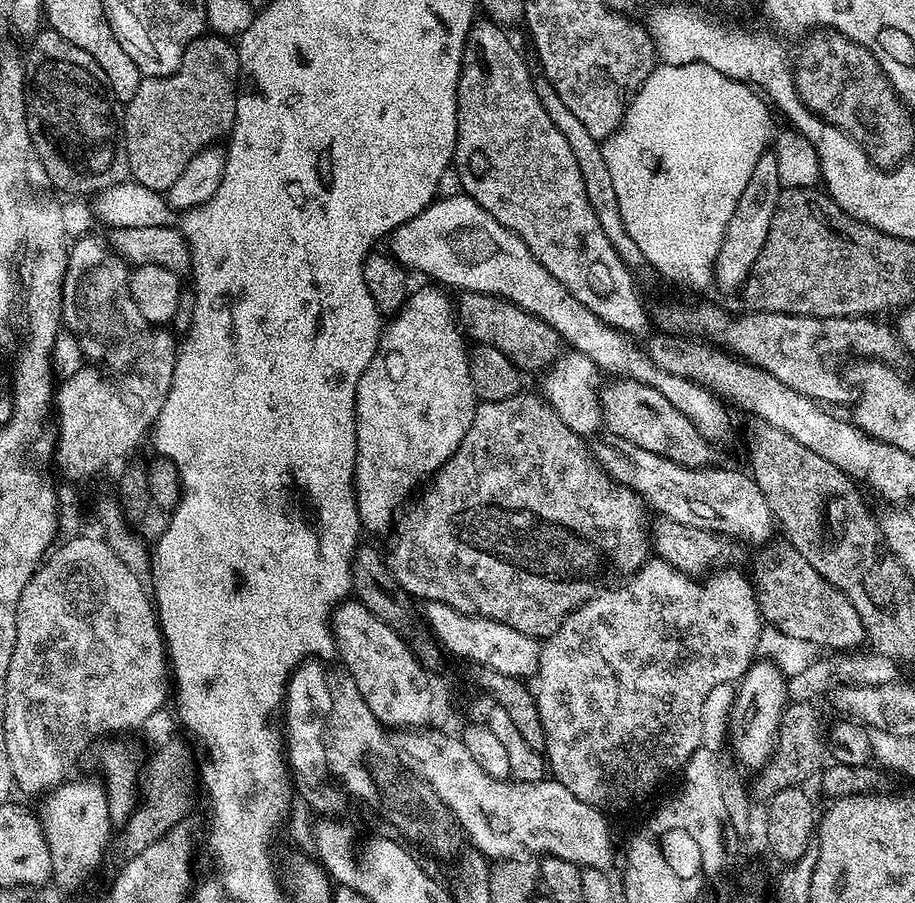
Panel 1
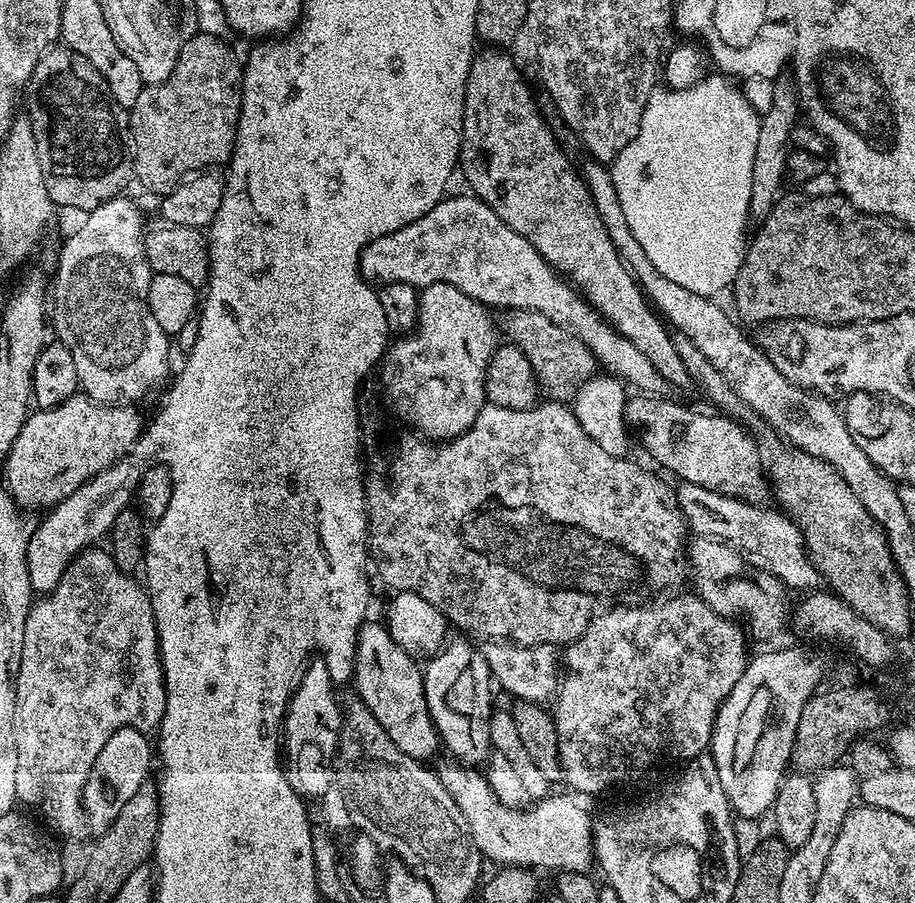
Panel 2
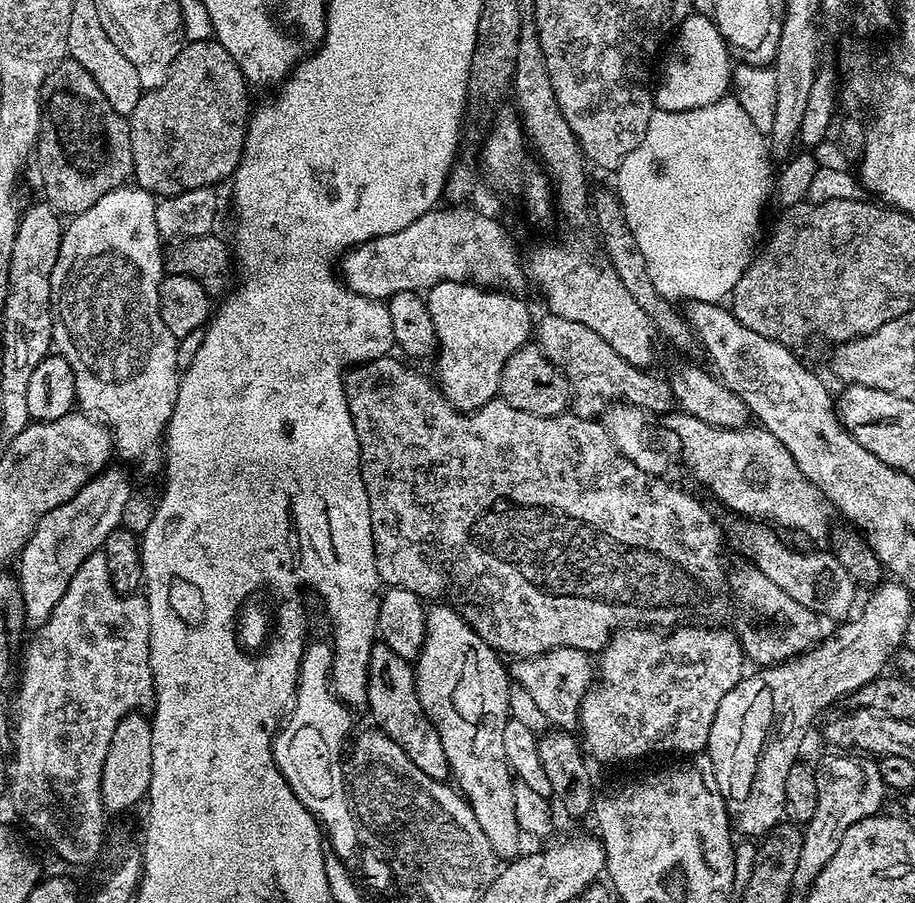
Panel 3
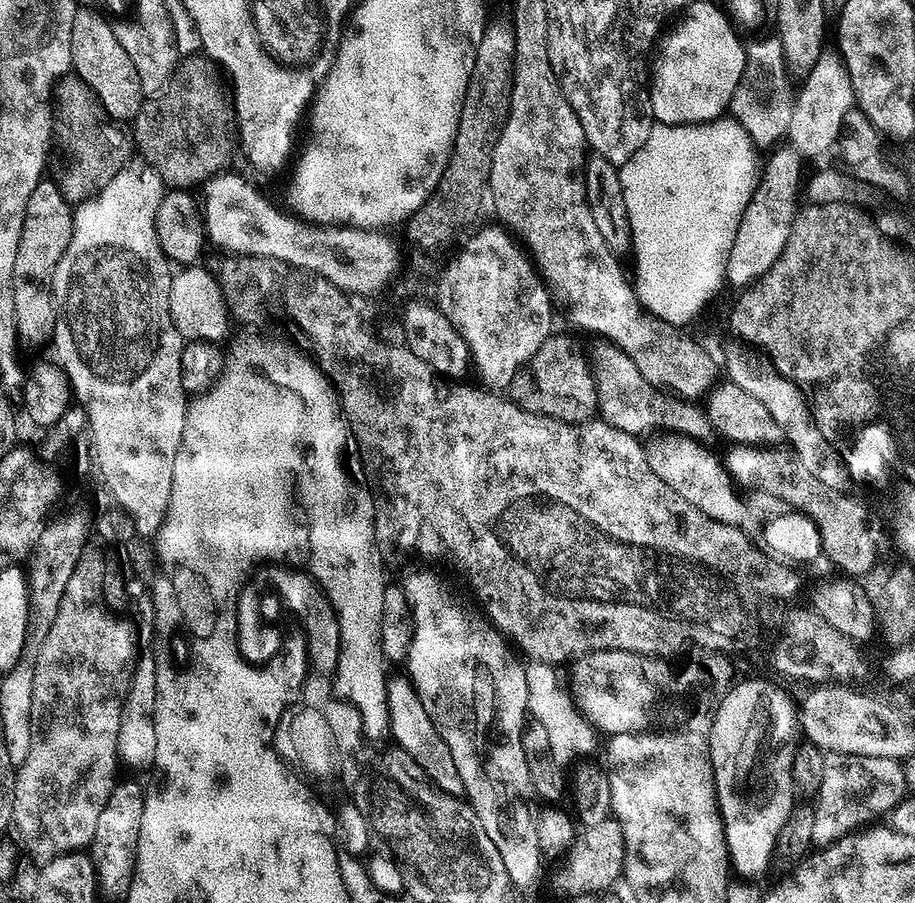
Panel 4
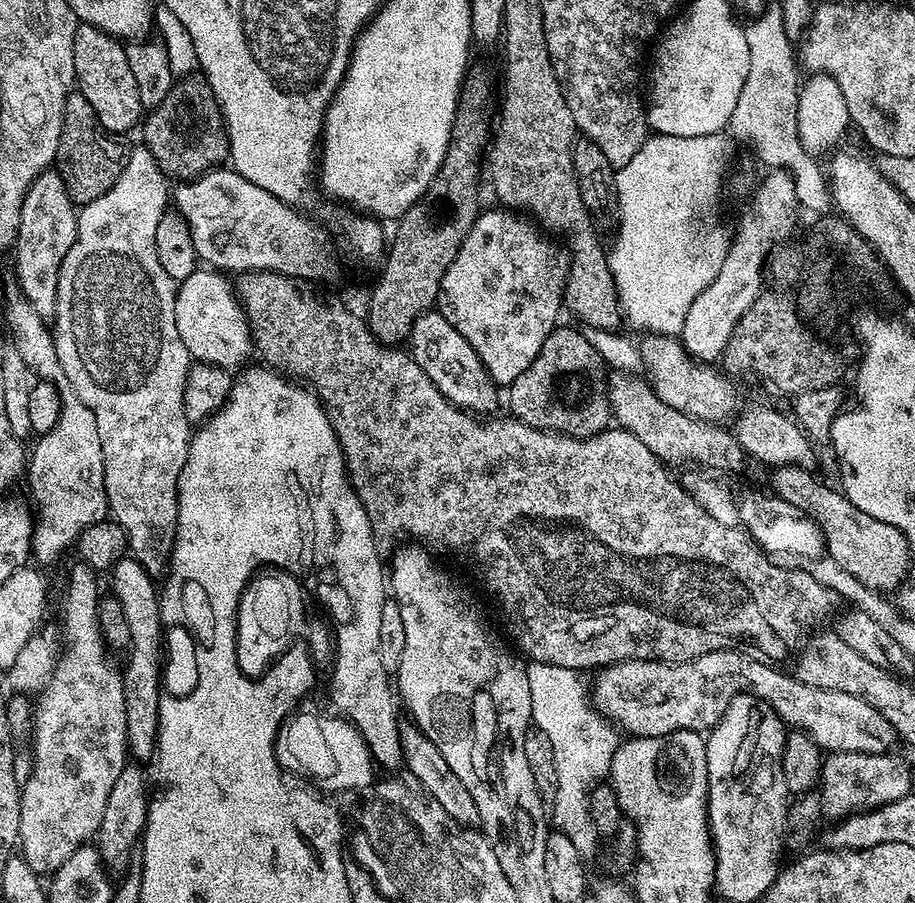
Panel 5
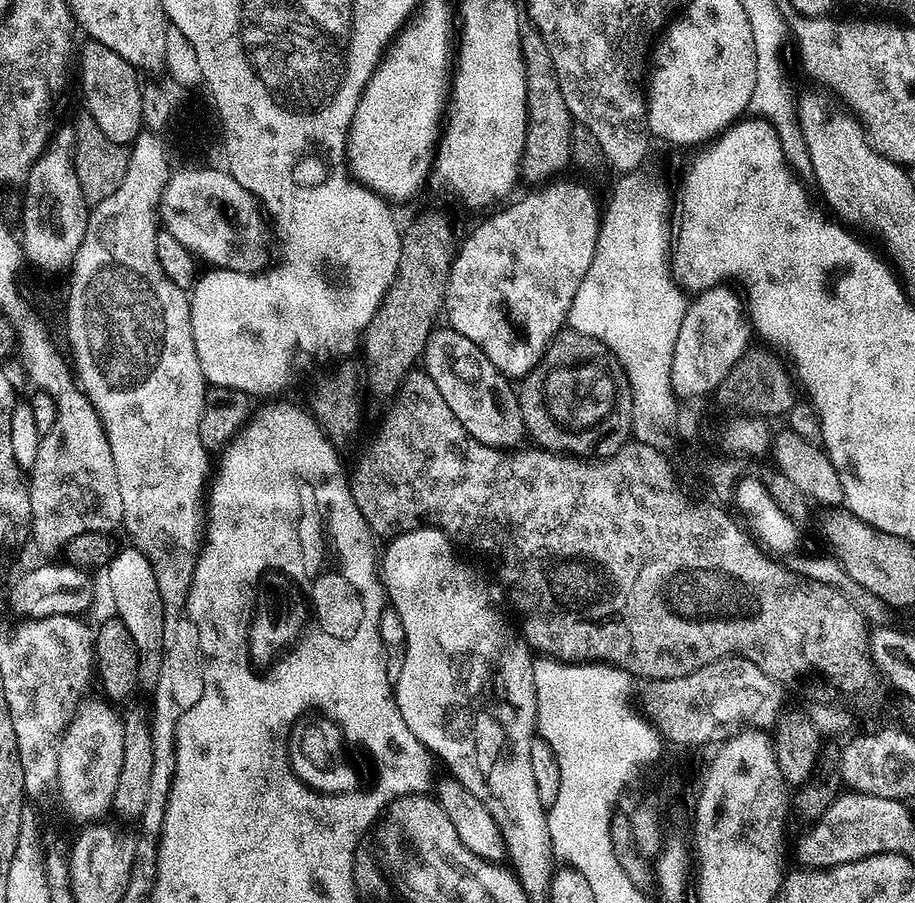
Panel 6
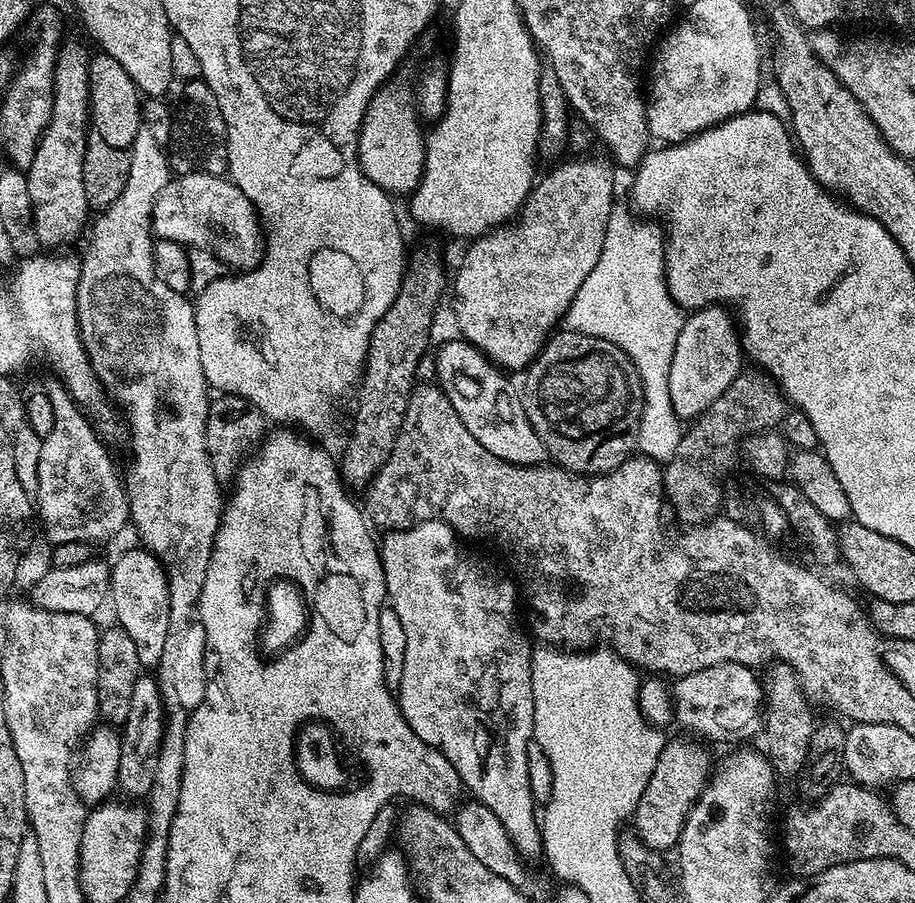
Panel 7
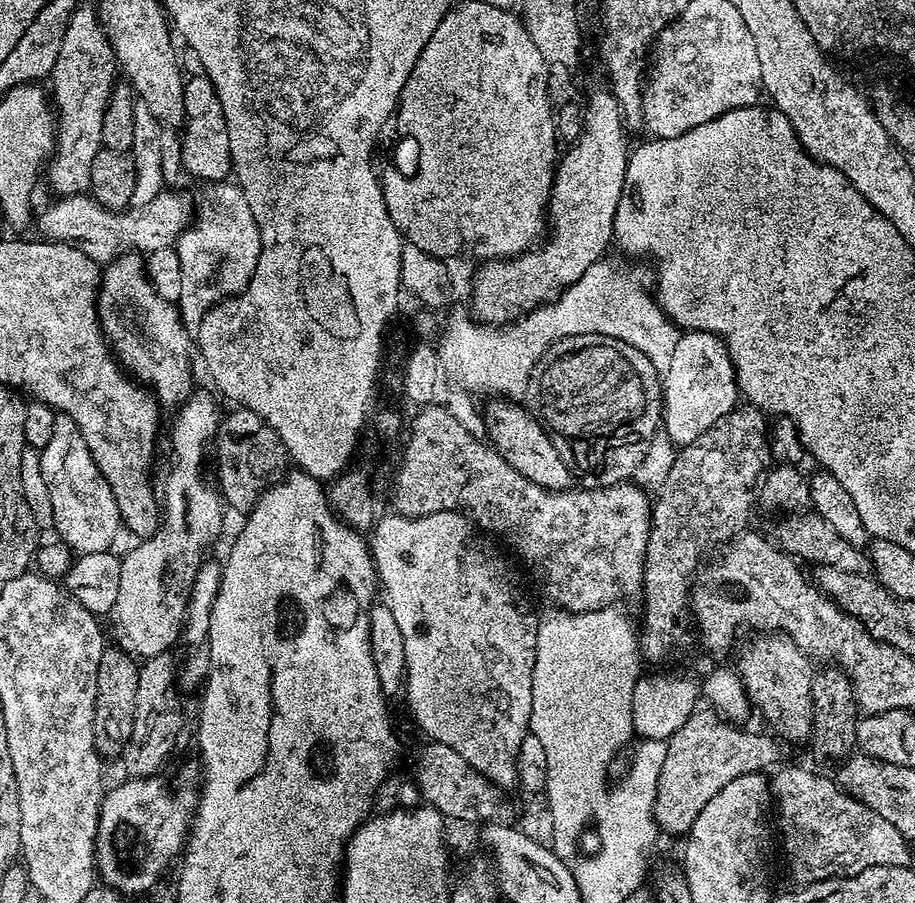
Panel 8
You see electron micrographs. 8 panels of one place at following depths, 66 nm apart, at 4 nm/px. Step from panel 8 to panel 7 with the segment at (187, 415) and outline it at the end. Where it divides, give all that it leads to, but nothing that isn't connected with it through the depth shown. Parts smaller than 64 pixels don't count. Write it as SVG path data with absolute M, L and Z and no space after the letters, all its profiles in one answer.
M147 550L124 552L110 568L110 608L116 611L115 623L130 634L145 669L155 669L166 642L166 622L170 618L170 594L164 565Z

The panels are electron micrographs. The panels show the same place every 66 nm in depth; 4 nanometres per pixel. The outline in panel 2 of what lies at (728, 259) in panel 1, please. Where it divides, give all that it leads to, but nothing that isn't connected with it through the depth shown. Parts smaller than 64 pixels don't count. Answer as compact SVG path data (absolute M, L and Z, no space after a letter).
M788 78L777 79L774 84L774 106L770 106L770 110L762 114L758 130L758 146L754 146L754 166L752 167L750 206L748 207L749 213L753 217L768 216L782 195L780 183L784 180L784 171L787 173L790 168L788 139L792 136L792 127L796 124L796 116L798 120L801 112L795 83Z

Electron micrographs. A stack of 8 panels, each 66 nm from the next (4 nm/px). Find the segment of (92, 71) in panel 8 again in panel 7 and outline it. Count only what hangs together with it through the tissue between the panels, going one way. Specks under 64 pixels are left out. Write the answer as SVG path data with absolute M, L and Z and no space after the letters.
M65 39L61 43L54 70L52 117L36 147L32 164L26 170L29 200L32 203L31 228L35 232L37 245L45 244L48 250L60 250L63 244L74 243L90 220L90 207L82 178L82 162L90 135L89 59L90 51L82 41Z

